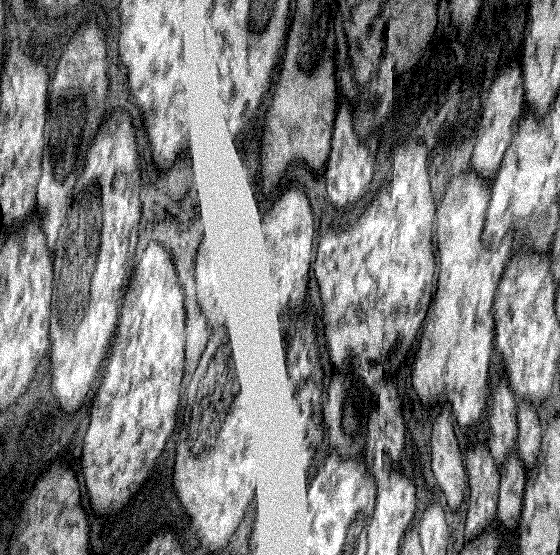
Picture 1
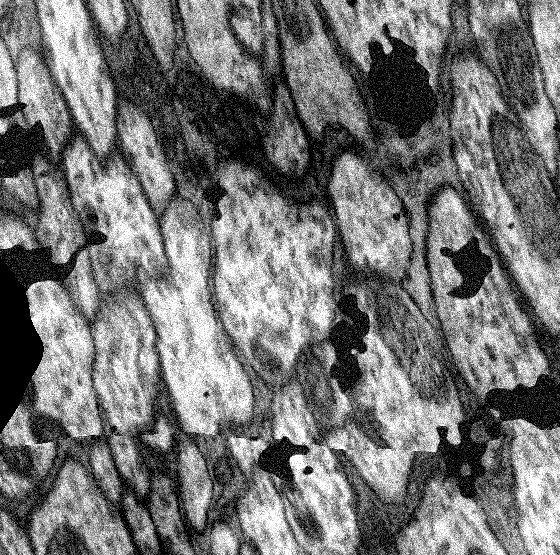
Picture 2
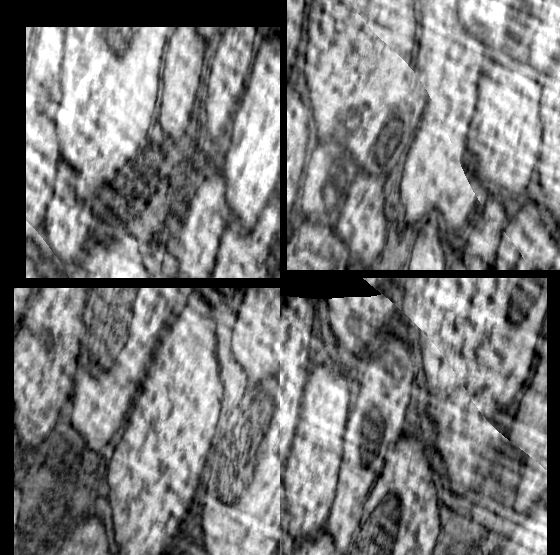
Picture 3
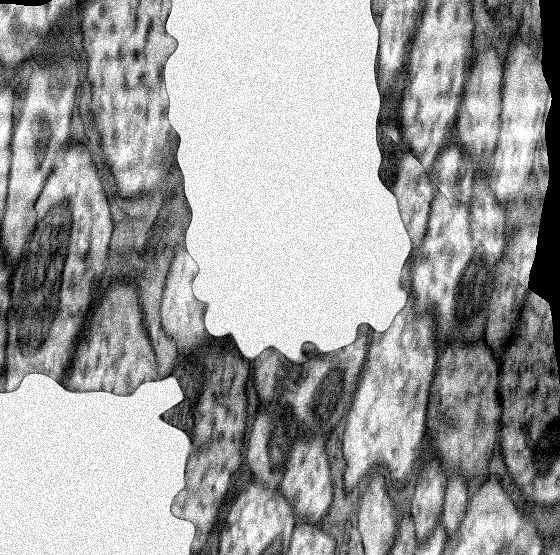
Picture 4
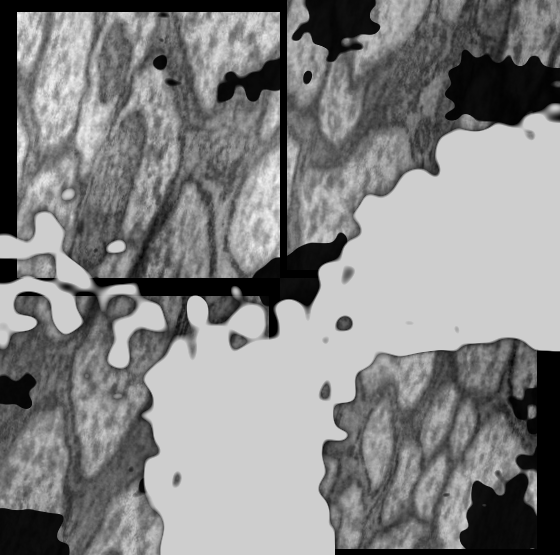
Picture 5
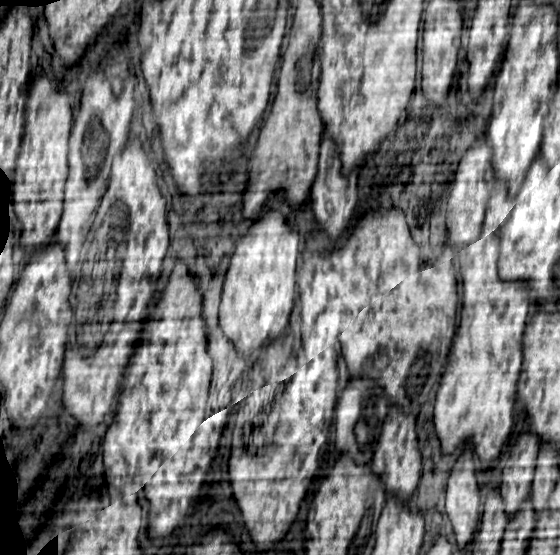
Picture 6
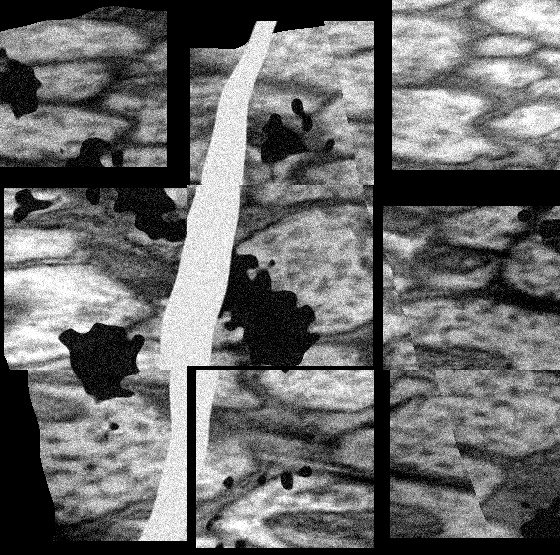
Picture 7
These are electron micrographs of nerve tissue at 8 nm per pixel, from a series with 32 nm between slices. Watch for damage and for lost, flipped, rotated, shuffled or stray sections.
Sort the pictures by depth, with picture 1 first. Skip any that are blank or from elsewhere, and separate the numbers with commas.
1, 2, 5, 6, 3, 7, 4

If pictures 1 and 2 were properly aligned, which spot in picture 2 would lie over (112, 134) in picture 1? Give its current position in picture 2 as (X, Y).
(472, 68)

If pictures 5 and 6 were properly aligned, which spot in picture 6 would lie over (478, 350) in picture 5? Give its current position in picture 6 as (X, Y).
(553, 394)

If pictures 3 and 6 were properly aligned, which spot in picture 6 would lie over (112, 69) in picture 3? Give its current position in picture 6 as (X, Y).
(371, 44)

